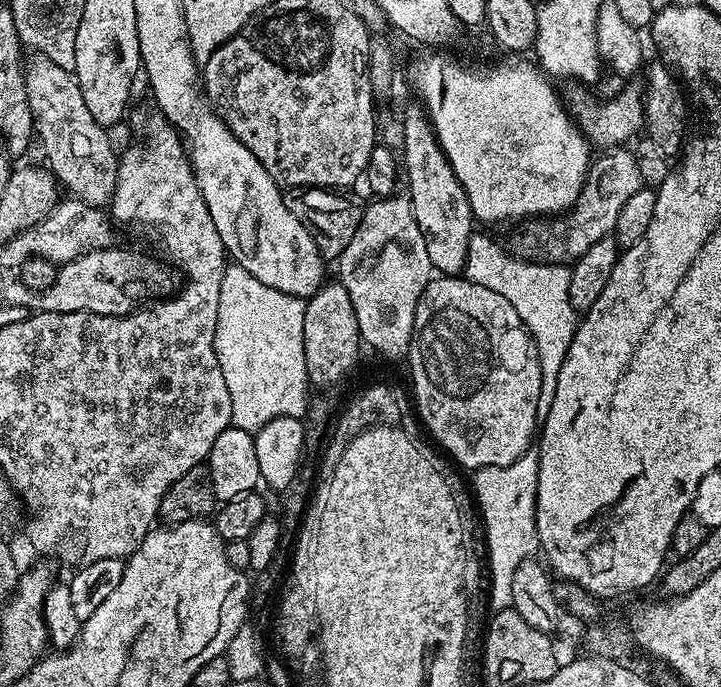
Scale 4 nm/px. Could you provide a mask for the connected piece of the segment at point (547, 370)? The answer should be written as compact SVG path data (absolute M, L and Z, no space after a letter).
M480 230L473 231L469 240L469 256L465 262L463 275L470 282L481 284L502 294L502 298L506 298L506 302L510 302L510 306L514 306L514 310L518 310L518 318L522 318L532 340L536 343L536 349L540 352L540 365L542 366L540 407L546 410L554 403L554 390L558 386L558 370L562 370L562 362L566 362L566 354L570 350L570 342L574 338L578 323L576 307L570 302L572 270L568 264L537 264L534 260L521 260L511 251L508 252L503 252L490 237L483 236Z

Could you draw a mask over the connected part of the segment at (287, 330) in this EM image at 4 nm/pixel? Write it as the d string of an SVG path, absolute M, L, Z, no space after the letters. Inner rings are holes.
M225 267L214 350L218 366L222 366L222 378L226 378L226 390L230 390L235 427L255 434L274 418L303 417L308 410L310 381L304 353L304 306L301 297L265 286L245 268Z

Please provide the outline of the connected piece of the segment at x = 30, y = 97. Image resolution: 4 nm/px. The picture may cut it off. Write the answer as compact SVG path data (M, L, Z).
M38 54L33 58L31 63L25 65L24 81L27 88L27 101L30 102L33 131L39 144L40 142L42 144L49 171L66 190L68 188L71 191L69 193L75 199L80 199L92 207L105 207L115 195L119 164L119 155L115 152L108 136L109 131L91 117L73 71L57 66L46 56Z

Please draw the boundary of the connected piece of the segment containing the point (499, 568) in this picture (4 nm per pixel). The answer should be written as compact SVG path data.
M529 450L510 466L484 467L475 469L474 472L476 500L480 503L485 524L490 562L490 568L488 564L490 575L488 604L496 612L512 607L514 573L524 560L531 559L538 550L536 496L539 462L539 453Z

